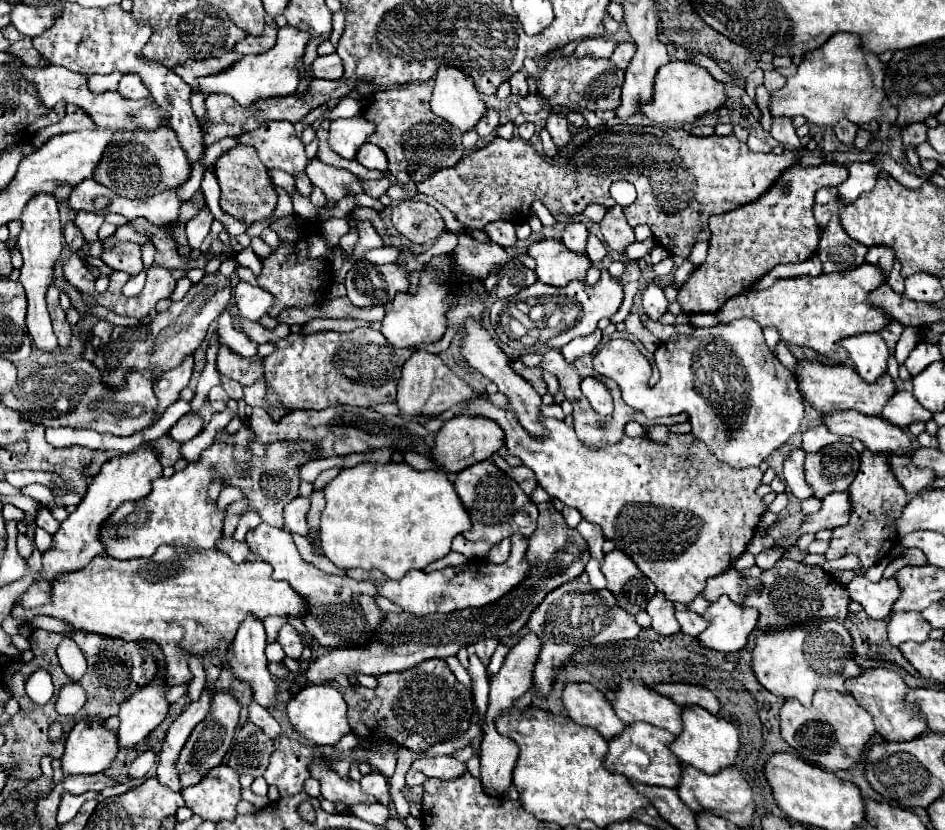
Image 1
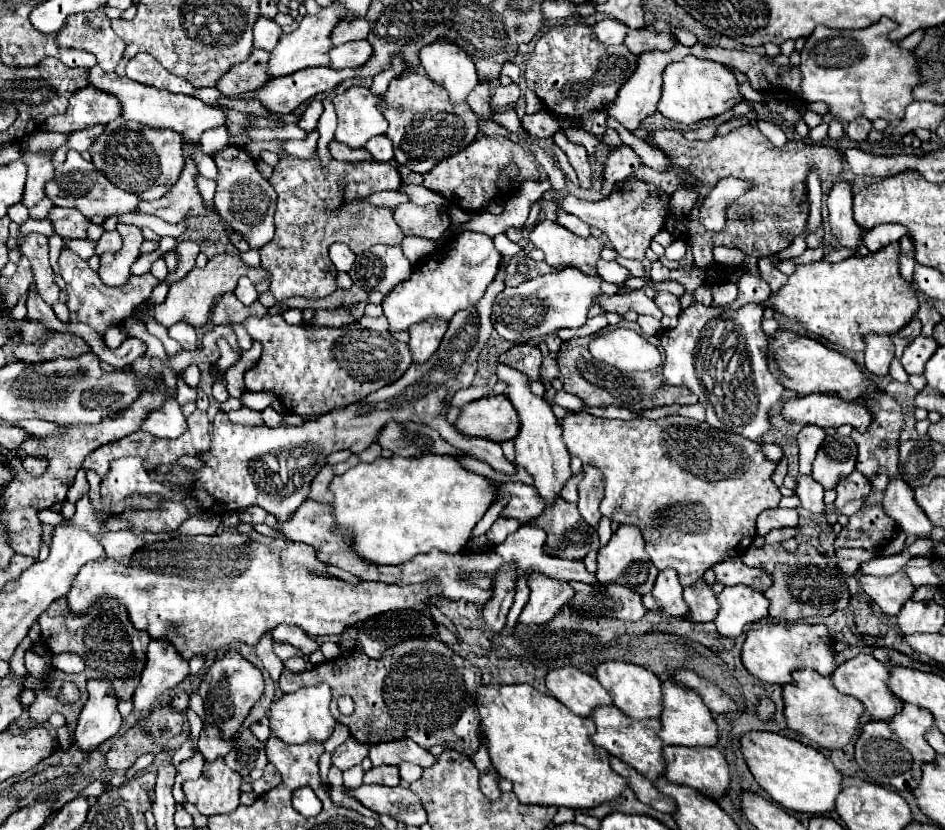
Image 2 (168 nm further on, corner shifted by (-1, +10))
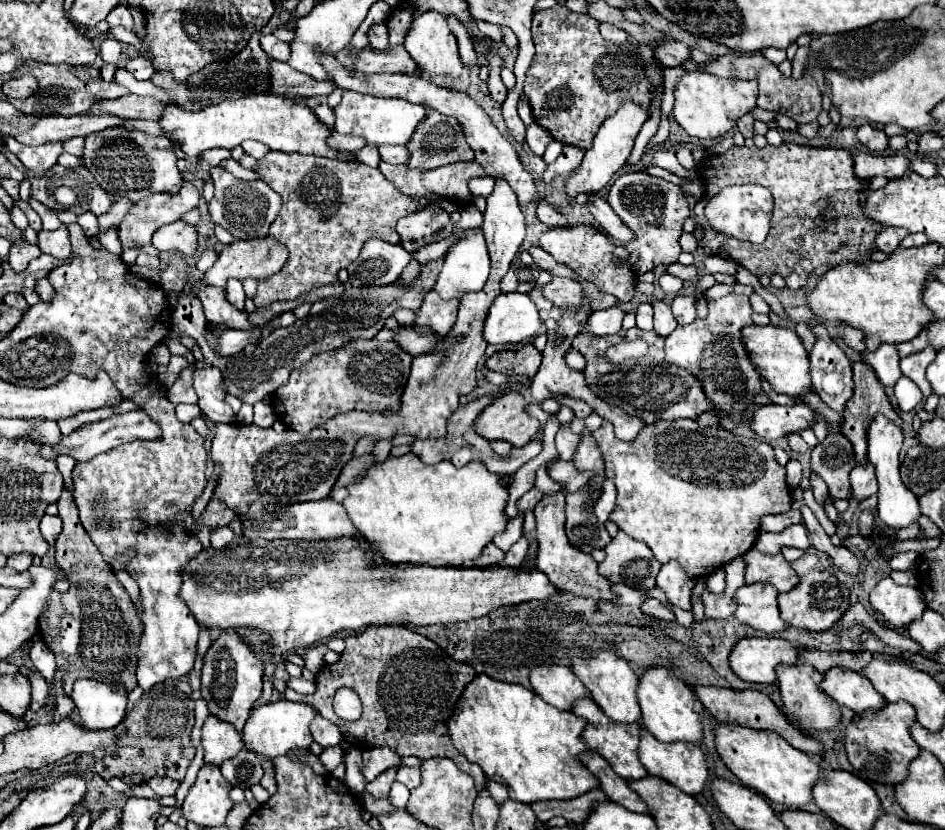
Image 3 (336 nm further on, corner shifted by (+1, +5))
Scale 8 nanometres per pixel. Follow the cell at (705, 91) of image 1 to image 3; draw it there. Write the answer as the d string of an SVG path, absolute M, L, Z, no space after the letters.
M689 71L679 79L675 87L673 117L691 137L699 139L719 137L725 135L731 127L735 127L737 119L755 107L755 95L757 95L755 81L741 81L733 77L725 79L709 71Z

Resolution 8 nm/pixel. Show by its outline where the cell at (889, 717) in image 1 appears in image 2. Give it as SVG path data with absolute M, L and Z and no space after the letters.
M857 654L855 658L851 658L845 664L837 666L835 674L831 676L833 686L841 694L847 694L847 696L853 696L853 698L861 700L863 706L865 706L865 710L875 720L893 718L897 714L897 710L901 710L901 706L903 706L903 702L897 696L891 694L891 690L887 686L887 680L889 680L889 670L881 662L877 662L873 656L869 656L869 654Z

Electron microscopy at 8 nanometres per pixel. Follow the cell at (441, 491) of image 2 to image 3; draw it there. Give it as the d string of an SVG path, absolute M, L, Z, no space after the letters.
M407 453L407 455L403 455L403 457L387 457L381 465L375 465L375 467L371 467L371 469L367 469L367 471L361 475L359 483L347 485L347 491L349 491L349 495L347 495L347 499L343 501L343 507L347 509L349 519L353 521L353 525L357 527L357 531L375 547L375 551L379 551L379 555L381 555L385 561L389 561L391 565L403 565L403 563L417 565L417 563L437 561L437 565L455 565L455 567L459 567L459 565L463 565L463 561L473 561L473 559L477 559L477 557L481 555L483 547L485 547L487 543L491 543L493 537L505 529L505 523L507 523L507 517L505 517L505 513L503 513L503 509L505 509L505 505L507 505L507 489L499 483L499 477L493 475L493 473L489 473L487 467L485 467L483 463L479 463L479 461L471 461L471 463L467 463L465 467L455 467L453 463L447 463L447 461L435 463L435 465L425 465L425 463L423 463L417 455L413 455L413 453Z

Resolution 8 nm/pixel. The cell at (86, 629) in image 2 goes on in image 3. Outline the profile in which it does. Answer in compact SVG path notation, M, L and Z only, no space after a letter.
M65 489L57 501L59 517L63 521L63 531L55 541L57 567L71 571L69 591L51 595L51 607L39 617L39 631L45 645L55 653L57 667L65 663L71 665L69 673L63 677L63 689L67 695L73 691L77 679L95 679L101 683L123 685L127 693L137 687L137 649L143 633L143 623L137 617L133 601L125 587L117 581L111 567L103 561L103 555L89 539L83 529L77 507L71 493Z

